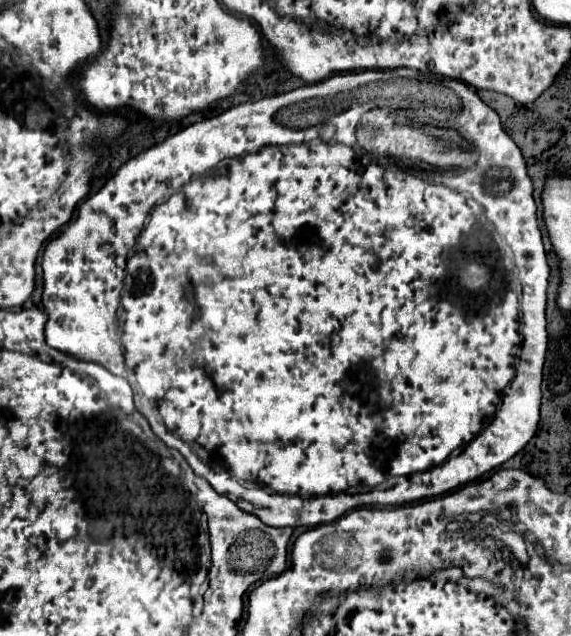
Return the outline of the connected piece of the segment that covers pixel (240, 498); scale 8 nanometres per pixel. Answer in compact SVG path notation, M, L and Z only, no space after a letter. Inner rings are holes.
M398 68L398 70L386 70L386 72L384 72L384 74L382 74L382 72L380 72L380 74L376 74L376 80L378 80L378 82L376 82L376 84L372 84L372 82L374 82L374 80L372 80L372 78L374 78L374 76L372 76L372 70L366 70L366 72L347 72L347 73L339 73L339 74L334 74L334 75L332 75L332 76L330 76L330 78L326 78L326 80L322 80L322 82L318 82L318 84L308 84L308 86L302 86L302 88L296 88L296 90L292 90L292 92L286 92L286 94L280 94L280 96L272 96L272 98L263 98L263 99L261 99L261 100L258 100L258 101L254 101L254 102L247 102L247 103L244 103L244 104L240 104L240 105L238 105L238 106L234 106L234 108L230 108L230 110L226 110L226 112L222 112L222 114L218 114L218 116L212 116L212 118L206 118L206 120L202 120L202 121L200 121L200 122L194 122L194 124L190 124L190 126L188 126L188 128L184 128L184 130L180 130L180 132L176 132L176 134L174 134L174 136L168 136L168 138L166 138L166 140L164 140L164 142L160 142L160 144L156 144L156 146L152 146L152 148L148 148L148 150L144 150L144 152L140 152L140 154L138 154L138 156L134 156L134 158L130 158L130 160L128 160L128 162L126 162L126 164L122 164L122 166L120 166L120 168L118 168L118 172L116 172L116 174L114 174L114 176L112 176L112 178L110 178L110 180L108 180L108 182L106 182L106 184L104 184L104 186L102 186L102 188L100 188L100 190L98 190L98 192L96 192L96 194L92 194L92 196L88 196L88 198L86 198L86 200L84 200L84 202L82 202L82 206L80 206L80 208L78 208L78 216L76 216L76 220L74 220L74 222L70 222L70 224L68 224L68 226L66 226L66 228L64 228L64 230L62 230L62 232L60 232L60 234L56 234L56 236L54 236L54 238L52 238L52 240L50 240L50 242L48 242L48 246L46 246L46 250L44 250L44 256L42 256L42 270L44 270L44 292L42 292L42 302L44 302L44 310L46 310L46 314L48 314L48 322L46 322L46 342L48 342L48 344L50 344L50 346L52 346L52 348L56 348L56 350L62 350L62 352L66 352L66 354L72 354L72 356L74 356L74 358L78 358L78 360L88 360L88 362L98 362L98 364L102 364L102 366L104 366L104 368L106 368L106 370L110 370L110 372L112 372L112 374L116 374L116 376L121 376L121 377L123 377L123 378L125 378L125 379L126 379L126 380L127 380L127 381L128 381L128 382L129 382L129 384L130 384L130 386L131 386L131 388L132 388L132 390L133 390L133 395L134 395L134 404L136 404L136 408L138 408L138 410L140 410L140 412L142 412L142 414L144 414L144 416L146 416L146 420L148 420L148 422L150 422L150 426L152 426L152 430L154 430L154 434L156 434L156 436L158 436L158 438L160 438L160 440L162 440L162 442L164 442L164 444L168 444L168 446L170 446L170 448L176 448L176 450L178 450L178 452L180 452L180 454L182 454L182 456L184 456L184 458L186 458L186 462L188 462L188 464L190 464L190 466L192 466L192 470L194 470L194 472L196 472L196 474L198 474L198 476L202 476L202 478L206 478L206 480L208 480L208 482L210 482L210 484L212 484L212 488L214 488L214 490L216 490L216 492L218 492L218 494L226 494L226 496L230 496L230 498L232 498L232 500L234 500L234 502L236 502L236 504L238 504L238 508L242 508L242 510L244 510L244 512L250 512L250 514L254 514L254 516L258 516L258 518L260 518L260 520L262 520L262 522L264 522L264 524L268 524L268 526L290 526L290 528L296 528L296 526L318 526L318 524L330 524L330 522L334 522L334 520L338 520L338 518L340 518L340 516L342 516L342 514L346 514L346 512L348 512L348 510L352 510L352 508L358 508L358 506L400 506L400 504L406 504L406 502L414 502L414 500L422 500L422 498L432 498L432 496L438 496L438 494L444 494L444 492L452 492L452 490L456 490L456 488L458 488L458 486L464 486L464 484L468 484L468 482L472 482L472 480L478 480L478 478L480 478L480 476L482 476L482 474L486 474L486 472L490 472L490 470L494 470L494 468L498 468L498 466L500 466L500 464L504 464L504 462L506 462L506 460L510 460L510 458L512 458L512 456L514 456L514 454L516 454L516 452L520 452L520 450L522 450L522 448L524 448L524 446L526 446L526 444L528 444L528 440L530 440L530 438L532 438L532 436L534 436L534 432L536 432L536 426L538 426L538 420L540 420L540 398L542 398L542 392L540 392L540 384L542 384L542 366L544 366L544 356L546 356L546 342L548 342L548 334L546 334L546 318L544 318L544 308L546 308L546 290L548 290L548 276L550 276L550 270L548 270L548 262L546 262L546 254L544 254L544 244L542 244L542 234L540 234L540 228L538 228L538 220L536 220L536 202L534 202L534 198L532 198L532 182L530 182L530 178L528 178L528 174L526 174L526 164L524 164L524 160L522 160L522 154L520 154L520 148L518 148L518 146L516 146L516 144L514 144L514 142L512 142L512 138L510 138L510 136L508 136L508 134L506 134L506 132L504 132L504 130L502 130L502 124L500 124L500 118L498 118L498 114L496 114L496 112L494 112L494 110L492 110L492 108L490 108L490 106L486 106L486 104L484 104L484 102L482 102L482 100L480 100L480 98L478 98L478 96L476 96L476 94L474 94L474 92L472 92L472 90L470 90L470 88L468 88L468 86L466 86L466 84L464 84L464 82L460 82L460 80L452 80L452 78L450 78L450 80L448 80L448 78L436 78L436 76L424 76L424 74L420 74L420 72L416 72L416 70L408 70L408 68ZM332 94L334 94L334 98L336 98L336 94L352 94L352 106L350 106L350 108L352 108L352 110L340 110L340 108L336 108L336 104L338 104L338 100L334 100L334 98L332 98ZM396 96L400 96L400 100L406 100L406 98L408 98L408 108L414 108L414 110L418 110L418 116L426 116L426 118L430 118L430 120L432 120L432 122L434 122L434 124L436 124L436 126L452 126L452 128L462 128L462 130L466 130L466 132L468 132L468 134L470 134L470 138L472 138L472 140L474 140L474 144L476 144L476 146L478 146L478 150L480 150L480 156L468 156L468 152L466 152L466 150L464 150L464 152L458 152L458 150L452 150L452 148L450 148L450 146L444 146L444 144L442 144L442 140L436 140L436 138L430 138L430 136L428 136L428 134L424 134L424 132L420 132L420 130L418 130L418 128L412 128L412 126L402 126L402 124L400 124L400 100L396 100ZM304 110L306 110L306 116L308 116L308 118L306 118L306 120L312 120L312 124L310 124L310 127L309 127L309 128L298 128L298 126L288 126L288 124L302 124L302 122L298 122L298 120L300 120L300 118L302 118L302 116L304 116ZM322 118L324 118L324 120L326 120L326 126L322 126L322 128L321 128L321 126L320 126L320 122L318 122L318 126L319 126L319 128L318 128L318 126L316 126L316 120L322 120ZM328 120L330 120L330 122L334 122L334 120L336 120L336 122L340 122L340 124L346 124L346 128L344 128L344 132L342 132L342 128L340 128L340 132L336 132L336 126L334 126L334 124L328 124ZM328 126L330 126L330 128L332 128L332 138L328 138L328 140L334 140L334 138L336 138L336 136L338 136L338 138L342 138L342 142L324 142L324 140L326 140L326 138L324 138L324 130L326 130L326 128L328 128ZM348 142L350 142L350 144L358 144L358 146L360 146L360 148L362 148L362 150L364 150L364 152L368 152L368 154L372 154L372 156L406 156L406 158L416 158L416 160L424 160L424 162L428 162L428 164L434 164L434 166L440 166L440 168L446 168L446 166L460 166L460 169L459 169L459 170L460 170L460 171L459 171L459 172L457 172L457 173L452 173L452 172L444 172L444 173L440 173L440 183L432 183L432 182L428 182L428 181L426 181L426 180L422 180L422 178L418 178L418 176L412 176L412 174L406 174L406 176L404 176L404 172L400 172L400 170L384 170L384 168L380 168L380 166L378 166L378 162L376 162L376 160L374 160L374 158L370 158L370 156L364 156L364 154L362 154L362 150L356 150L356 146L350 146L350 144L348 144ZM178 192L184 192L184 238L178 238L178 240L174 240L174 242L172 242L172 244L170 244L170 242L168 242L168 244L164 244L164 246L156 246L156 266L152 266L152 246L150 246L150 244L152 244L152 226L150 226L150 222L148 222L148 224L146 224L146 226L144 226L144 220L146 220L146 216L148 216L148 214L150 214L150 212L152 212L152 208L154 208L154 206L158 206L158 204L160 204L160 202L162 202L162 198L164 198L164 200L166 200L166 198L168 198L168 196L172 196L172 194L178 194ZM476 214L478 214L478 232L488 232L488 234L498 234L498 236L502 236L502 240L504 240L504 242L506 242L506 244L508 244L508 248L512 248L512 250L510 250L510 252L498 252L498 248L490 248L490 244L482 244L482 240L474 240L474 236L462 236L462 234L466 234L466 232L470 232L470 228L472 228L472 226L474 226L474 224L476 224L476 218L474 218L474 216L476 216ZM512 252L514 252L514 268L506 268L506 264L502 264L502 256L512 256ZM370 370L372 370L372 372L374 372L374 378L376 378L376 382L374 382L374 386L372 386L372 382L370 382ZM354 380L356 380L356 384L360 384L360 388L358 388L358 392L354 392L354 388L352 388L352 386L350 386L350 388L346 388L346 382L354 382Z

